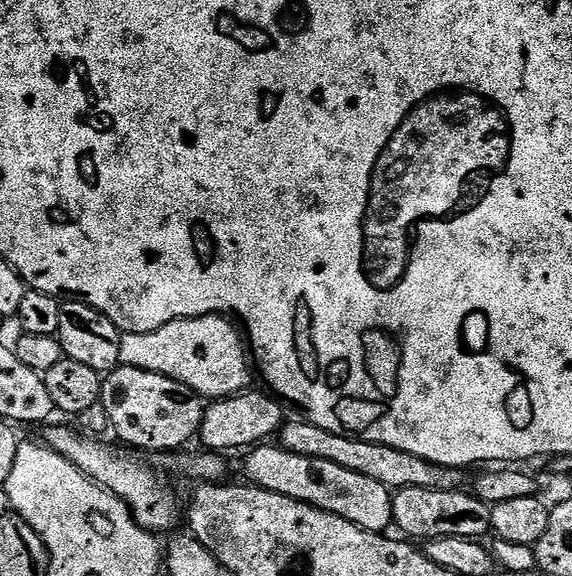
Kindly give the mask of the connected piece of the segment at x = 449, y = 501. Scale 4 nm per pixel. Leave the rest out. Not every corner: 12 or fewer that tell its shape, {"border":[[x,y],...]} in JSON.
{"border":[[463,488],[394,491],[404,539],[483,540],[491,507]]}

